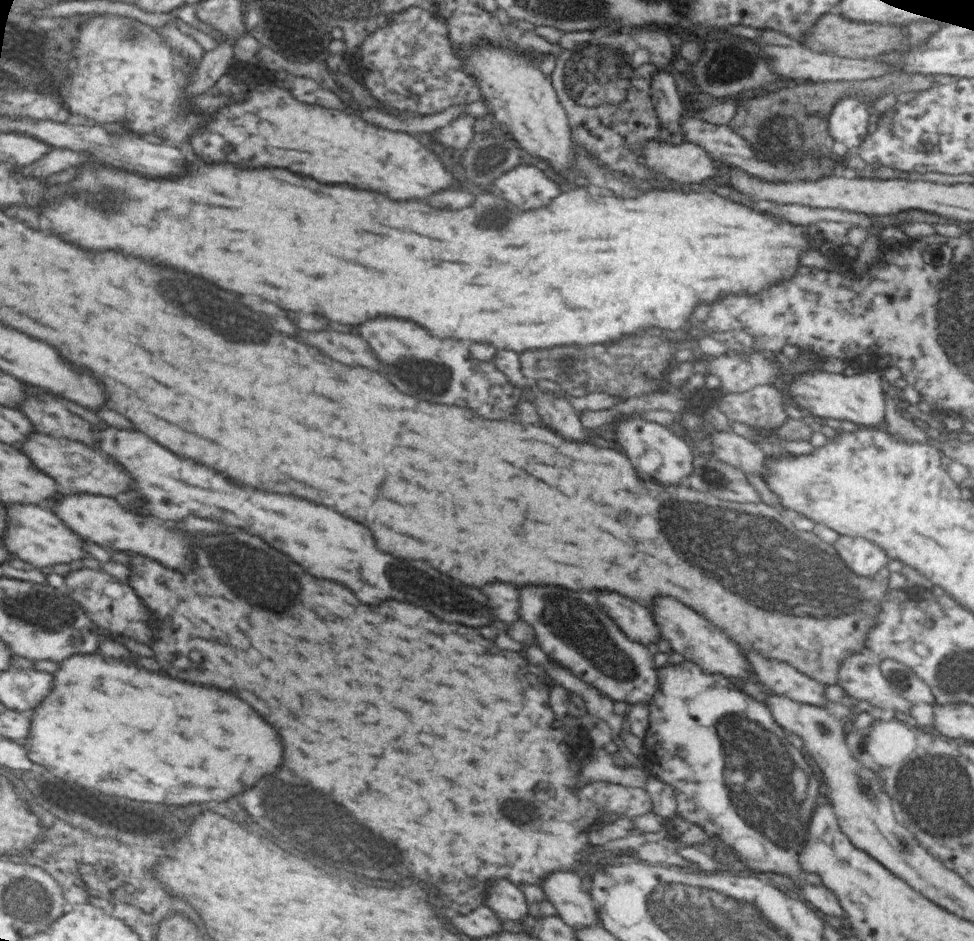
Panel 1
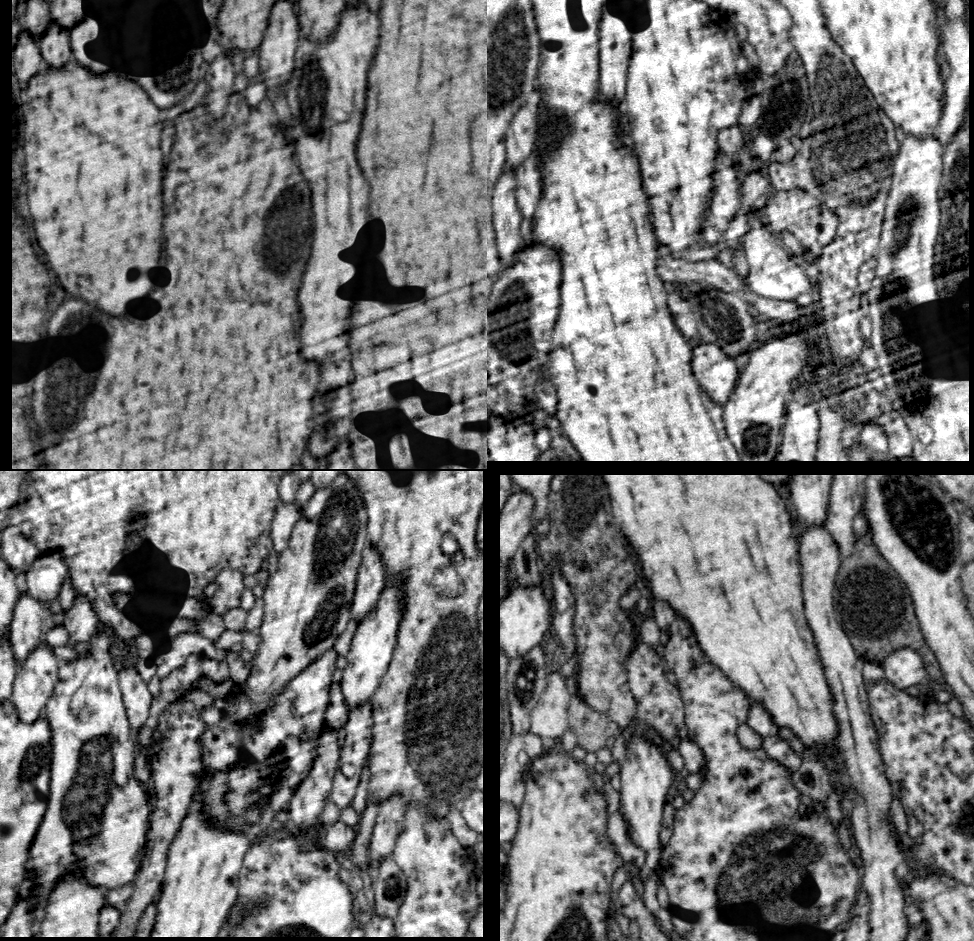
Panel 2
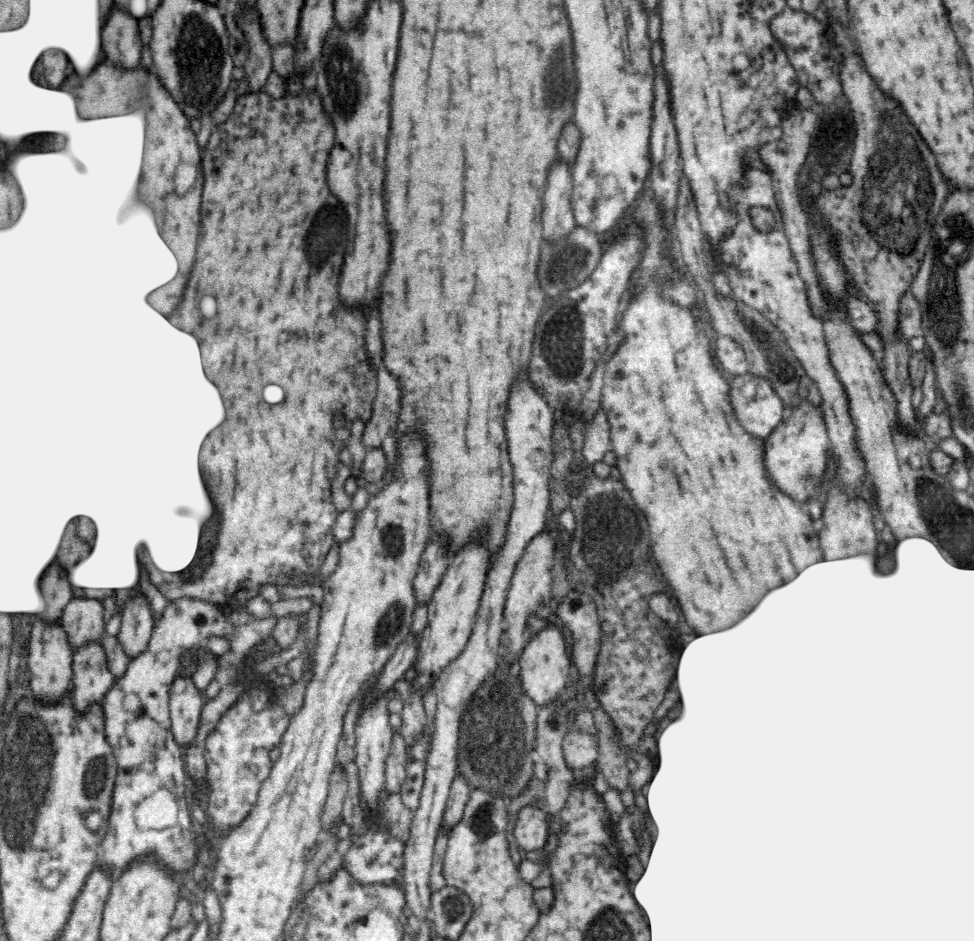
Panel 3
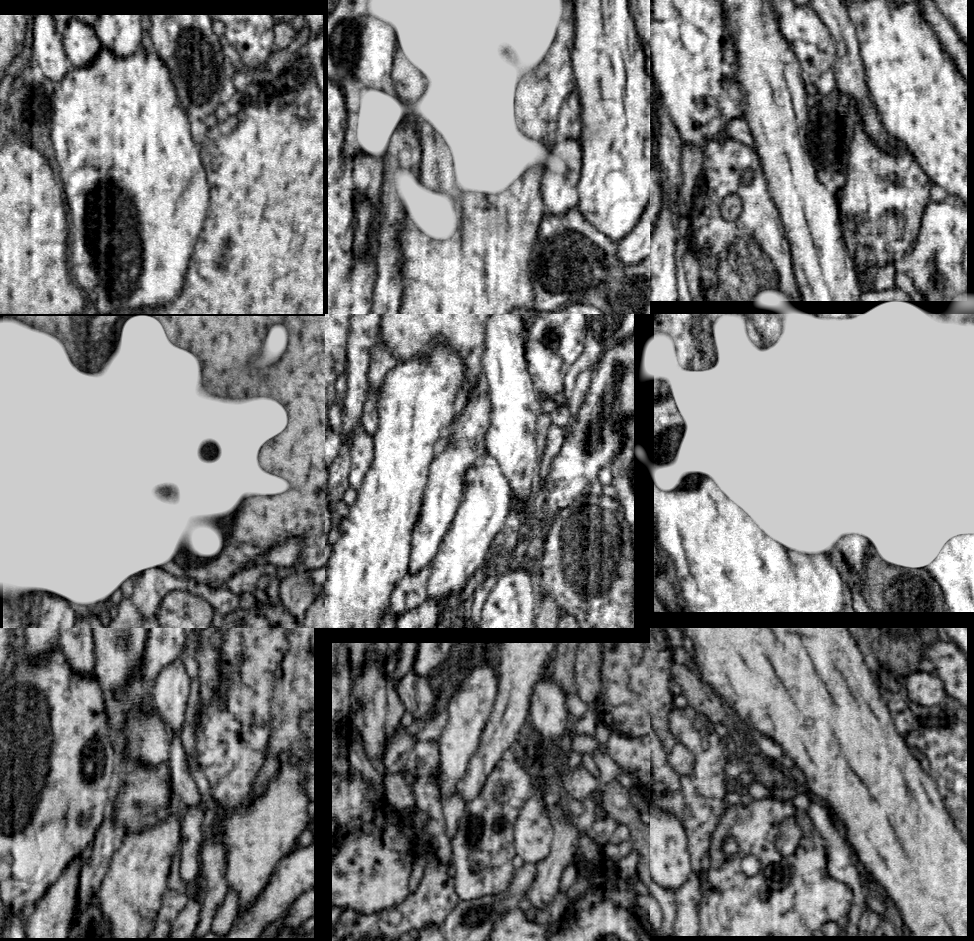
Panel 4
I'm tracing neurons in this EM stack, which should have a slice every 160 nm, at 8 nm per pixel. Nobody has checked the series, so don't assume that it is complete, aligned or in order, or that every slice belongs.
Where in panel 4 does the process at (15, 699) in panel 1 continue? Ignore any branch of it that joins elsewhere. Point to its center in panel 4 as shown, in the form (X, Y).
(119, 26)

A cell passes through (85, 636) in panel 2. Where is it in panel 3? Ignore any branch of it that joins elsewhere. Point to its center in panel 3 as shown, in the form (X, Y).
(137, 619)

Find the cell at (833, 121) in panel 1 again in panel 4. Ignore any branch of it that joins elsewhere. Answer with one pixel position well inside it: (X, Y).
(924, 689)

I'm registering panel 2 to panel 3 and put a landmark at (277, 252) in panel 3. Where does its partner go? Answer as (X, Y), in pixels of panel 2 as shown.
(247, 228)

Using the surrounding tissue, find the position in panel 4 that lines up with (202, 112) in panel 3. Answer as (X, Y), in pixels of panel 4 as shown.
(200, 127)

